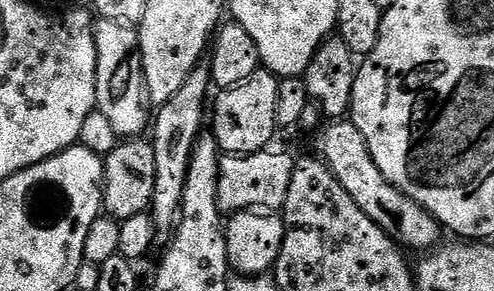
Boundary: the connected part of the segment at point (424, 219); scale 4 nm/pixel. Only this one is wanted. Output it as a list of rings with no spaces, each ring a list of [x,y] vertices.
[[[335,119],[328,125],[331,126],[327,130],[322,130],[324,133],[319,141],[318,152],[321,160],[333,171],[337,183],[341,183],[341,187],[345,187],[349,195],[353,195],[353,203],[357,203],[357,207],[361,207],[361,211],[365,211],[365,215],[369,215],[373,223],[377,223],[394,237],[400,246],[408,250],[434,250],[440,244],[439,233],[441,234],[441,226],[435,216],[425,211],[425,207],[421,207],[413,199],[409,199],[400,189],[393,187],[393,183],[385,179],[385,175],[381,175],[377,163],[373,163],[373,155],[369,155],[365,135],[357,131],[350,119]]]

